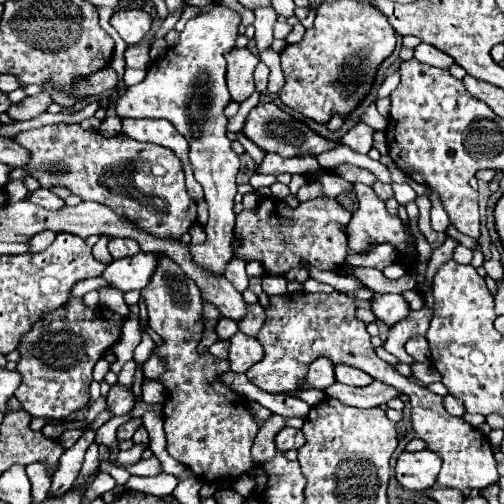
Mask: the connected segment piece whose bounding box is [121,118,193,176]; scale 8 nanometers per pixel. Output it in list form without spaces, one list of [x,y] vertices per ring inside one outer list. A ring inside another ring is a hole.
[[[123,118],[123,134],[139,140],[139,142],[153,142],[165,148],[171,148],[175,156],[183,162],[185,176],[193,176],[191,162],[189,162],[189,144],[187,140],[169,124],[169,120],[155,120],[155,118]]]

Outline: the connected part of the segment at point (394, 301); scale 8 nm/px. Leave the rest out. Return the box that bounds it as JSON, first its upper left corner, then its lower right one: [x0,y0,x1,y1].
[371,294,409,326]

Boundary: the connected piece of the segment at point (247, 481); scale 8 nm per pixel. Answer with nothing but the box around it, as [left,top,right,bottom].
[233,476,255,498]

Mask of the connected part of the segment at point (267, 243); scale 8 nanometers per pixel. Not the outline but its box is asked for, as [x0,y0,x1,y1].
[235,198,351,274]

